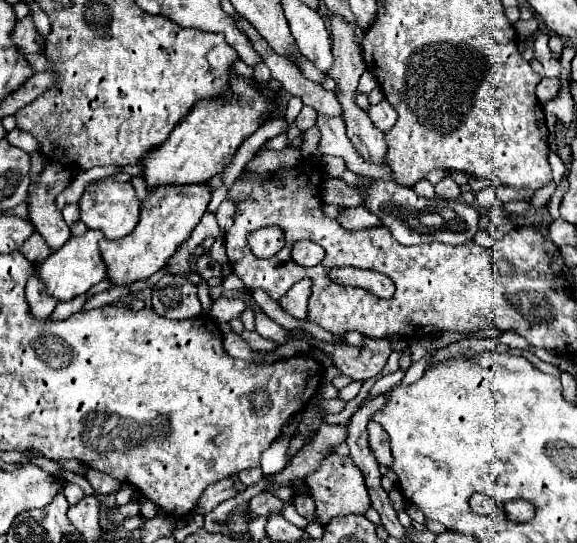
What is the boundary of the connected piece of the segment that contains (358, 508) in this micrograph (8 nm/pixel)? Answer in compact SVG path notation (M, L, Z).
M330 454L324 458L322 466L306 478L306 484L312 490L312 498L316 500L316 514L318 524L326 526L334 516L346 516L346 514L364 514L370 506L370 498L366 494L366 486L362 484L362 473L356 466L348 466L346 460L338 454Z

